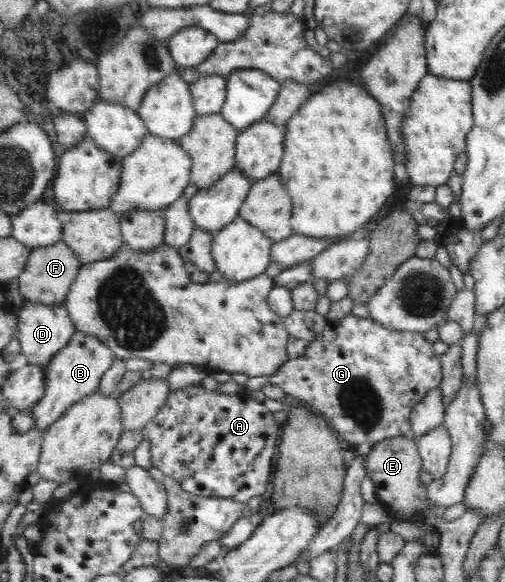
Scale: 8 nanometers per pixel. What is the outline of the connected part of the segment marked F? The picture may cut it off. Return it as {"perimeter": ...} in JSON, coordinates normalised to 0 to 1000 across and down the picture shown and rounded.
{"perimeter":[[[125,412],[93,426],[73,426],[63,431],[46,469],[34,478],[42,503],[57,519],[109,524],[123,522],[137,507],[145,485],[156,473],[162,448],[158,442]]]}

